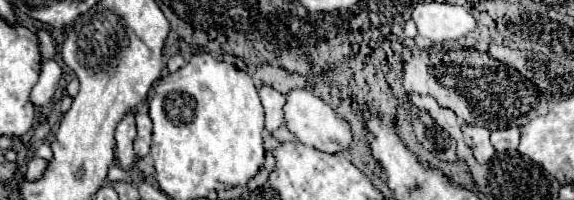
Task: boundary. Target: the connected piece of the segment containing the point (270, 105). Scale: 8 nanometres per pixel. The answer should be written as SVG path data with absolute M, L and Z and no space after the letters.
M263 86L259 88L259 96L265 108L265 128L269 132L275 132L277 128L285 126L285 118L283 118L283 106L285 106L285 96L279 94L277 90L273 90L271 86Z

